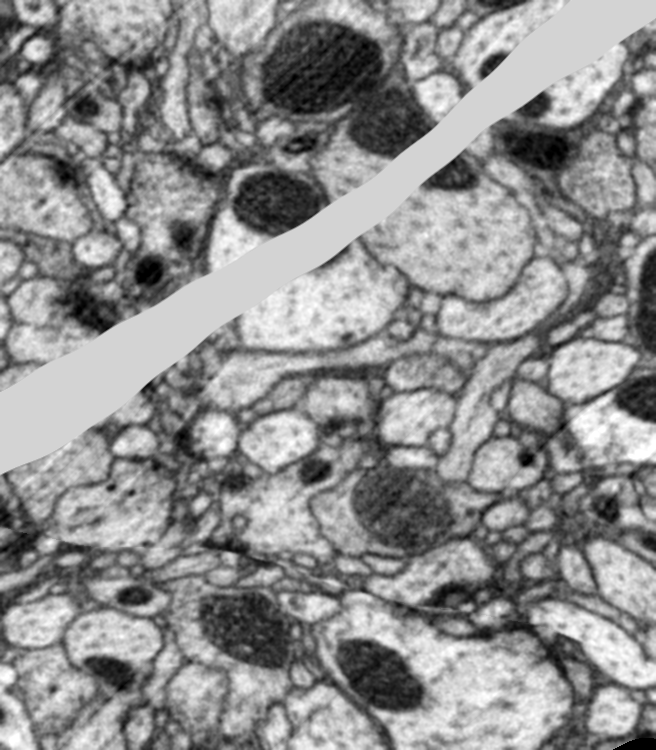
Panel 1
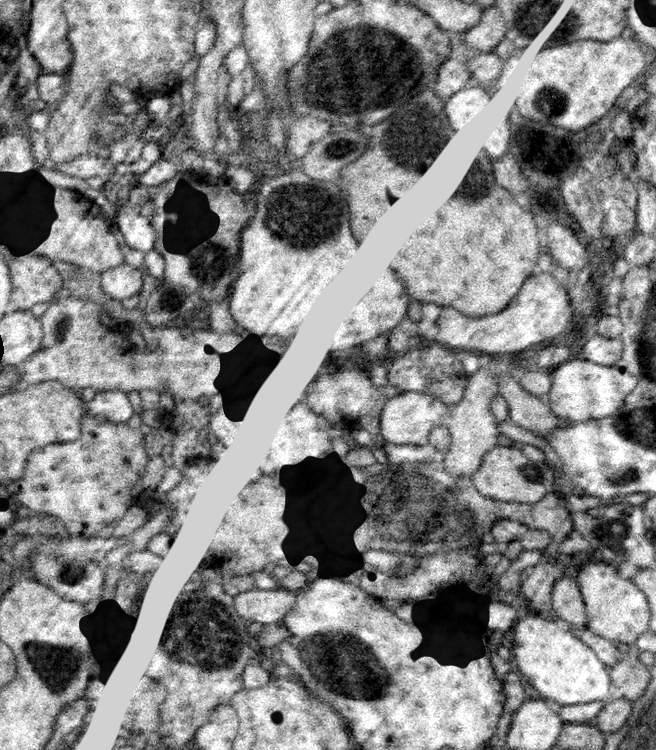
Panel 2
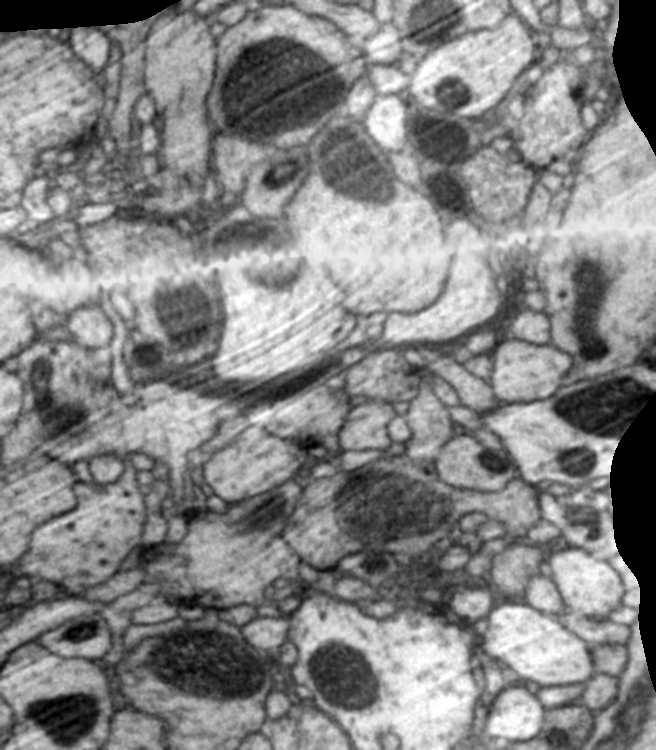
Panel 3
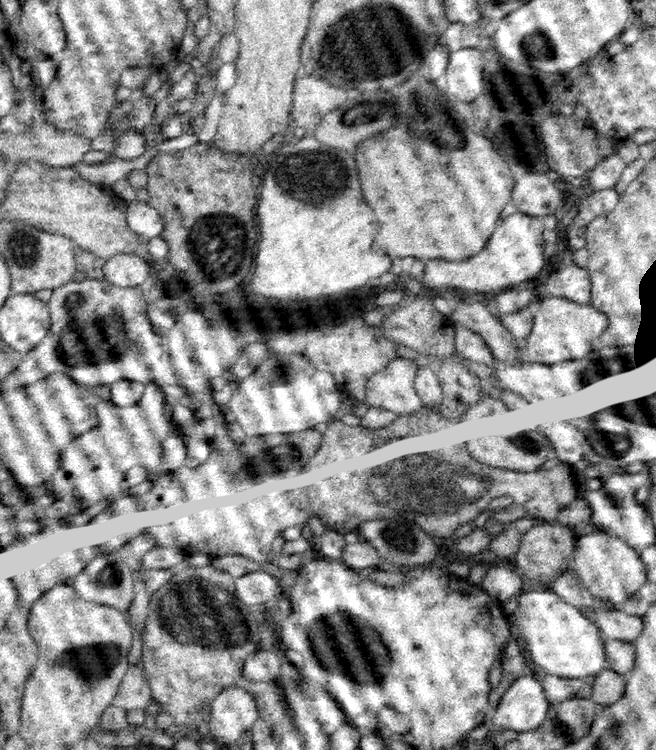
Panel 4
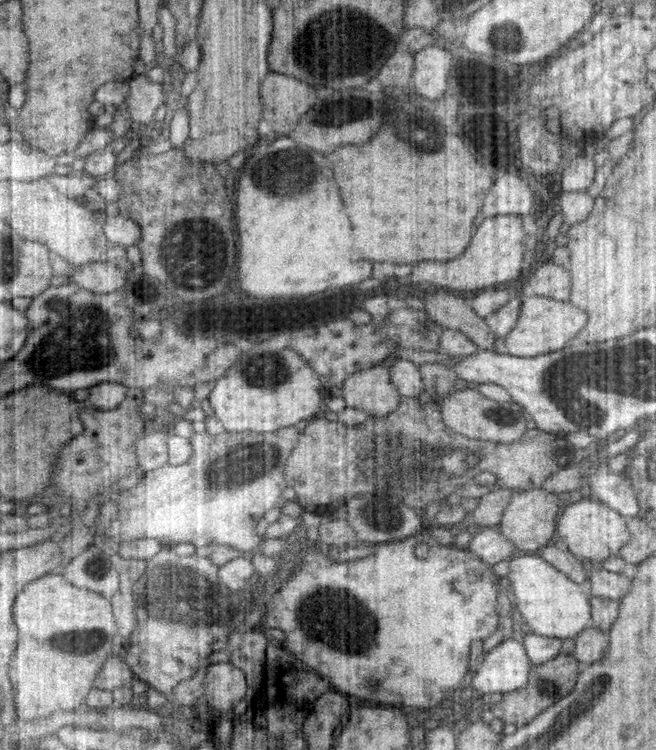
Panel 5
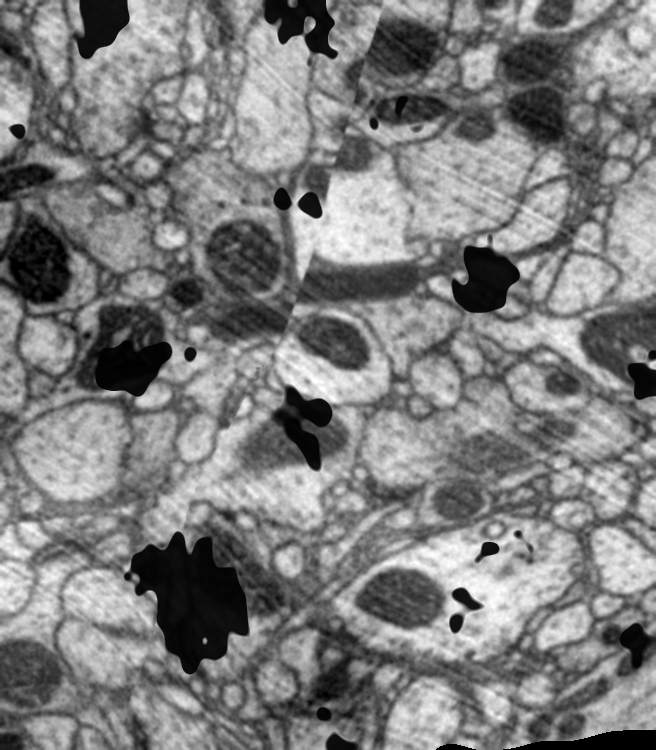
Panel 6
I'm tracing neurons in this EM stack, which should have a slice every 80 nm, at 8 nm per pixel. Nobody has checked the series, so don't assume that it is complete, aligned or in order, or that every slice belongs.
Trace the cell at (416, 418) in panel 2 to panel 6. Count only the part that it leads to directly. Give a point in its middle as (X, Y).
(440, 380)

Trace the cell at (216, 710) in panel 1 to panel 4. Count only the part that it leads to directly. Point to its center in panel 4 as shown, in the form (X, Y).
(135, 692)

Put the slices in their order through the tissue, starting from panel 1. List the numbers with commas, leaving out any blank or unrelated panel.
1, 2, 3, 4, 5, 6

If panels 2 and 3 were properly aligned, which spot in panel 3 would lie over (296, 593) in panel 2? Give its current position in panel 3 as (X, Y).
(294, 614)

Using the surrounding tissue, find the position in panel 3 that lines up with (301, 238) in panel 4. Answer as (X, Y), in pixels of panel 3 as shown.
(269, 316)

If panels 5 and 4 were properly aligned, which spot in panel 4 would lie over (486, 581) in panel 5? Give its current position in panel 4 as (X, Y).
(504, 616)

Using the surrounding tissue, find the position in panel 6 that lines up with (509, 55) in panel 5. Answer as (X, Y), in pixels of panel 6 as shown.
(558, 30)

